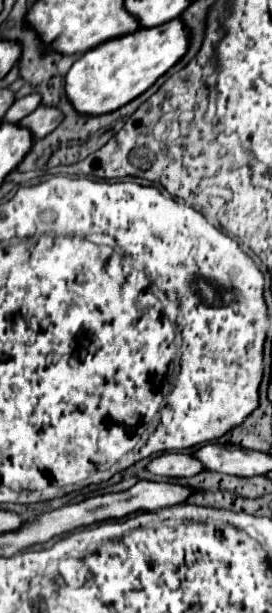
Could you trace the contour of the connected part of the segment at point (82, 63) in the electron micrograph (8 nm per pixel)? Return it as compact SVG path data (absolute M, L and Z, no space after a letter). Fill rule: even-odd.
M179 18L163 24L161 28L139 28L133 34L103 42L97 48L85 52L81 58L77 58L73 62L73 66L69 68L69 72L65 74L65 86L63 86L65 96L77 114L85 114L85 116L107 114L111 110L125 106L127 102L131 102L139 94L143 94L149 86L155 84L155 80L159 76L163 76L175 62L179 62L179 58L185 52L187 52L187 30Z

